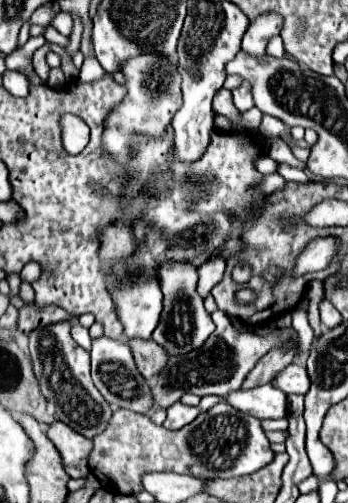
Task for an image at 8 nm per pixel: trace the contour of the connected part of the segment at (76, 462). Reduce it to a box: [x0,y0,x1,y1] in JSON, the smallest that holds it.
[47,422,93,478]

